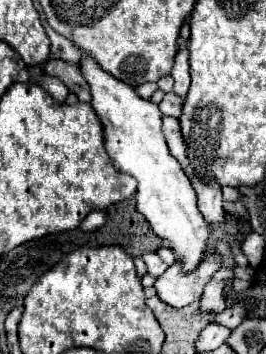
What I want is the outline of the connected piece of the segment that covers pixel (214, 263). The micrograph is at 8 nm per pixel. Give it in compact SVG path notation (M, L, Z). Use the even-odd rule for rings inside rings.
M216 250L206 252L202 262L198 264L198 268L188 274L182 270L182 262L178 260L156 280L156 284L154 284L156 294L174 308L192 304L192 302L200 300L204 286L212 280L212 276L220 268L222 268L222 258Z

